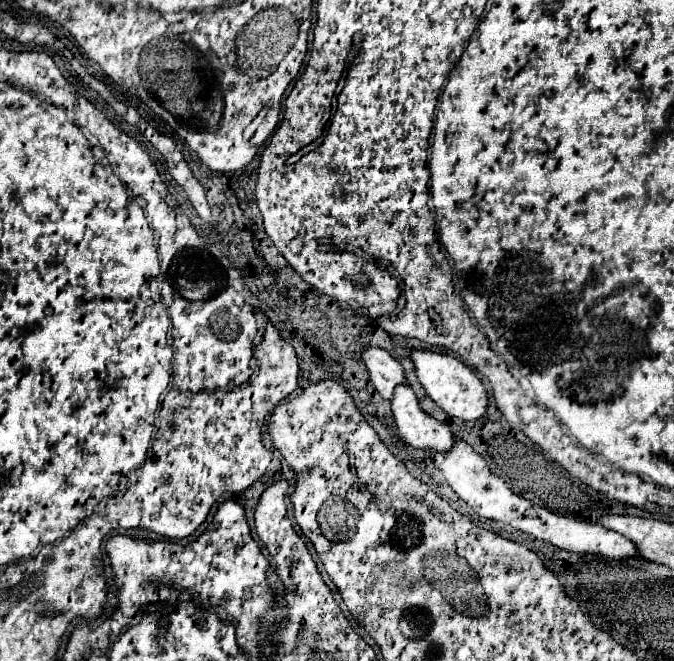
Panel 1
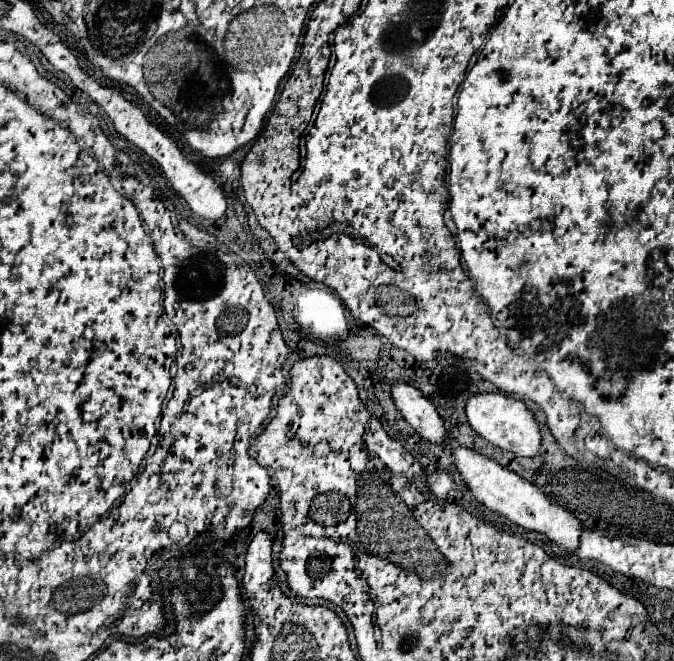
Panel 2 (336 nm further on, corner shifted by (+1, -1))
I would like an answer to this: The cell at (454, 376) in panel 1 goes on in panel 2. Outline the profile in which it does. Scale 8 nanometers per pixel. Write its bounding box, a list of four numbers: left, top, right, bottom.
[464,393,540,457]

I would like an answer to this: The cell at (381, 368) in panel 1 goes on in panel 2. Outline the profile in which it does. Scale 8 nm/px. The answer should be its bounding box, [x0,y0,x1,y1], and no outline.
[392,381,446,443]

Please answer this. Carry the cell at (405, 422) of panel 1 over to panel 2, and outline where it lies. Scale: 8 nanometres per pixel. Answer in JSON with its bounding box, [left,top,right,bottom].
[452,447,582,551]

